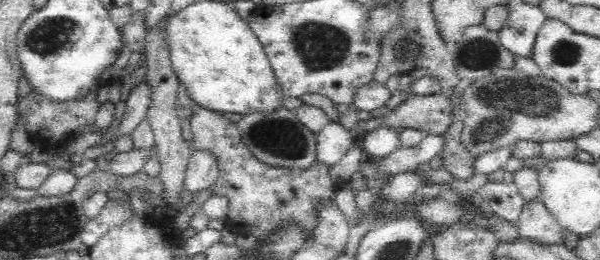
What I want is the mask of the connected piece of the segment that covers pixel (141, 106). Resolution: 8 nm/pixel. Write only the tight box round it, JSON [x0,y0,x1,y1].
[116,79,152,136]

